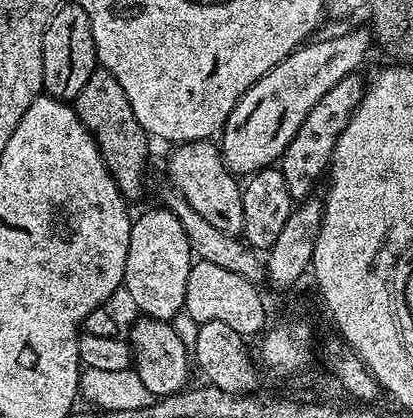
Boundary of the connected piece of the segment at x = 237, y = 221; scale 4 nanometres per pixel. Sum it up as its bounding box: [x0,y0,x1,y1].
[169,140,244,238]

